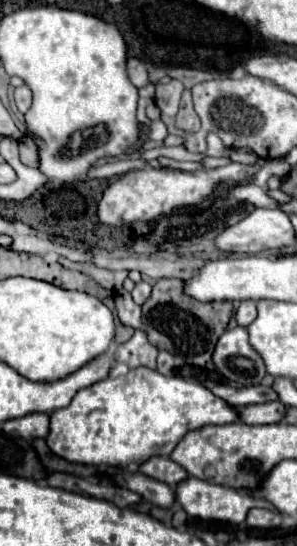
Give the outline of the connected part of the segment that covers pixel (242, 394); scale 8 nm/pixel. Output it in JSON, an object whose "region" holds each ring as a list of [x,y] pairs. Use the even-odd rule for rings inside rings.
{"region":[[[207,381],[207,387],[211,387],[211,391],[225,399],[231,407],[241,409],[247,405],[259,405],[259,403],[269,403],[269,401],[277,401],[279,395],[265,385],[251,385],[251,387],[229,387],[229,385],[221,385],[221,383],[213,383]]]}

